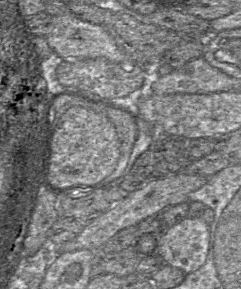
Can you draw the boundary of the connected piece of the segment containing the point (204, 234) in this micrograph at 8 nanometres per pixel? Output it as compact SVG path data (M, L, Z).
M186 217L167 227L161 237L159 255L166 265L191 273L199 269L209 253L210 224L202 217Z

